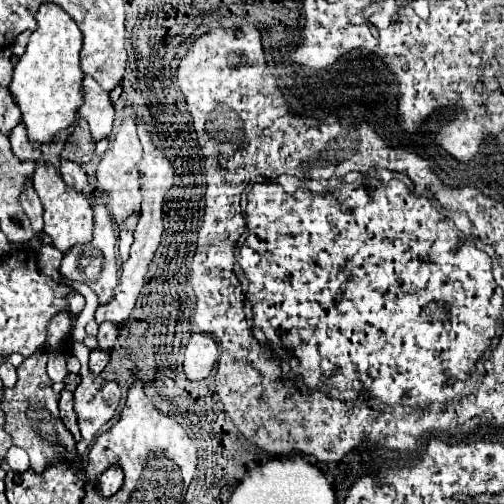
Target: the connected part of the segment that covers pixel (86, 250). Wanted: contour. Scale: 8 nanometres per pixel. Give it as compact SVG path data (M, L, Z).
M97 197L93 201L93 211L95 211L95 227L93 227L93 239L85 245L73 247L73 251L67 251L63 261L61 261L61 273L69 279L83 281L89 285L97 297L99 303L107 303L113 299L113 291L119 279L119 267L117 267L117 257L115 257L115 245L117 245L117 231L113 227L113 219L109 215L109 209L105 207L105 197Z

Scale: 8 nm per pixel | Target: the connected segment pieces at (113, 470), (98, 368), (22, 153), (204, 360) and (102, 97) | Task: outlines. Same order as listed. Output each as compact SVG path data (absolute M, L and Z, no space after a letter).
M109 467L105 473L97 477L97 491L101 497L115 495L117 489L121 489L123 483L123 471L119 467Z
M95 349L91 351L88 362L89 370L92 373L100 374L108 364L109 359L110 354L104 350Z
M19 123L11 133L9 133L9 139L11 139L11 147L13 147L13 153L15 157L23 159L23 161L37 161L41 157L41 149L37 143L29 143L29 137L25 135L25 123Z
M195 333L185 347L183 369L187 379L191 381L205 379L211 373L213 365L217 363L217 357L219 357L217 343L209 335Z
M93 77L83 79L85 103L79 109L79 115L89 123L93 141L99 141L111 133L115 119L115 109L107 91L103 91Z

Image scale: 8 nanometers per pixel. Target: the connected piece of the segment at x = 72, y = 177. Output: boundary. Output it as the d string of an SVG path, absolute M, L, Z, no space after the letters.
M61 159L61 177L63 181L69 185L69 187L75 187L79 191L85 191L87 189L87 175L83 171L81 165L73 163L73 161L67 161L67 159Z

